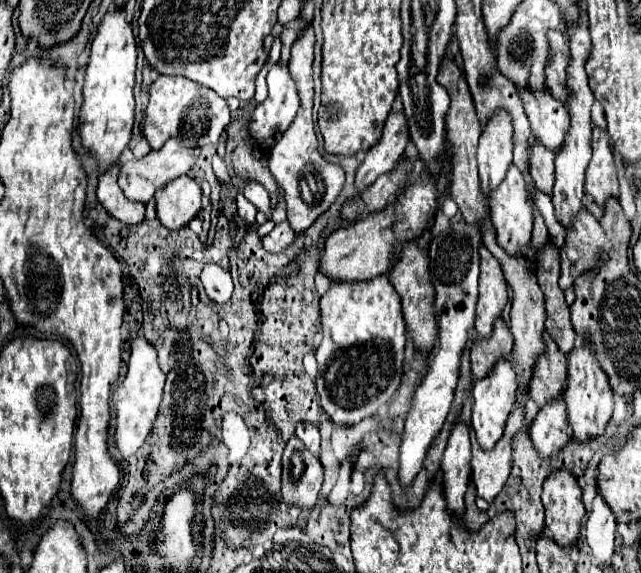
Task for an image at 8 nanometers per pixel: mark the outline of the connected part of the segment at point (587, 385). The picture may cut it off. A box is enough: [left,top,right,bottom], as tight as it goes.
[563,343,613,443]

